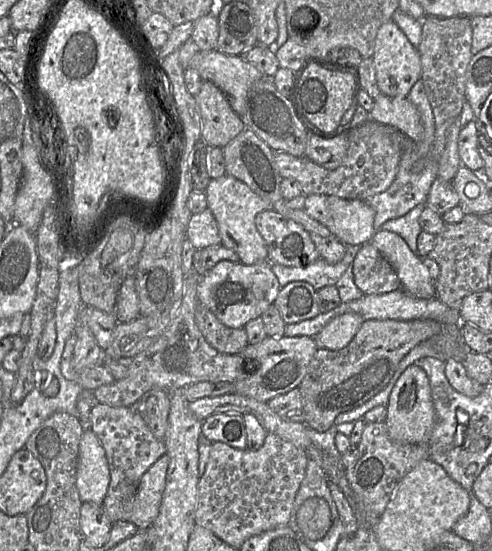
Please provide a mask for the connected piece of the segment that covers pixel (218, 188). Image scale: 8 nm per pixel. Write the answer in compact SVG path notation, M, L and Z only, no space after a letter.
M229 174L211 179L205 190L208 208L218 224L221 245L233 250L245 265L268 261L268 248L255 224L256 216L264 210L274 210L273 206L255 194L246 184Z

